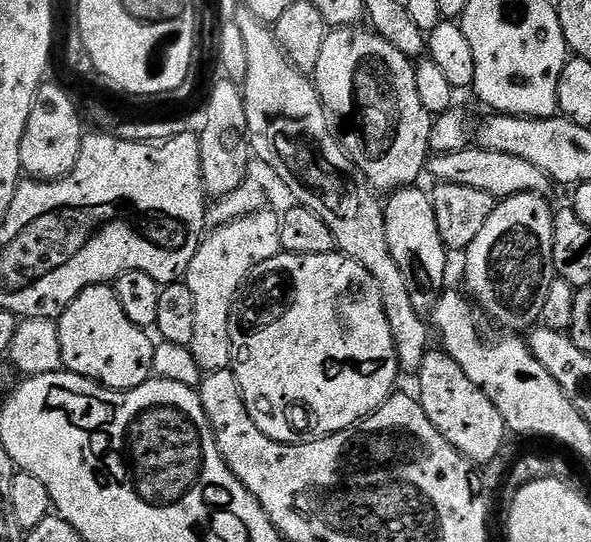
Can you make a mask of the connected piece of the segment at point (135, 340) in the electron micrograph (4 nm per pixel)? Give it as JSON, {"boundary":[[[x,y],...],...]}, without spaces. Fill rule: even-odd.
{"boundary":[[[111,286],[87,287],[78,293],[78,297],[74,297],[72,304],[61,313],[58,326],[63,370],[93,379],[111,391],[132,391],[153,378],[152,362],[156,352],[153,336],[126,317]]]}

